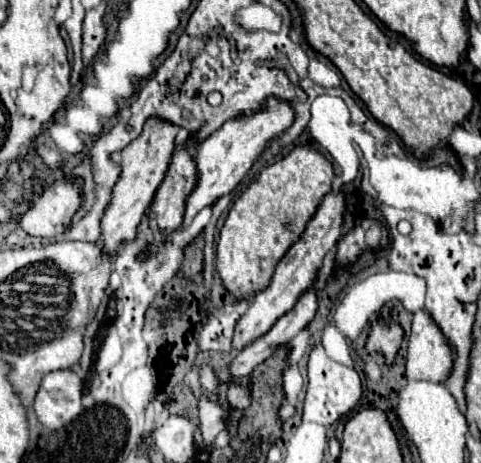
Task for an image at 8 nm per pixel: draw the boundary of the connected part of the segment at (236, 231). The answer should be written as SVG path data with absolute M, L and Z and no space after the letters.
M311 143L295 145L281 161L275 161L269 167L265 167L259 173L259 177L233 201L217 243L217 271L229 293L247 299L249 295L259 293L269 285L277 263L289 251L289 247L301 239L321 199L331 191L333 179L335 179L335 169L323 153L313 149Z

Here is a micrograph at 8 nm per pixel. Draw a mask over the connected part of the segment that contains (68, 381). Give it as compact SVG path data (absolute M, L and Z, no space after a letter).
M53 371L41 379L41 387L33 399L33 411L39 423L51 431L69 425L81 411L81 379L69 371Z

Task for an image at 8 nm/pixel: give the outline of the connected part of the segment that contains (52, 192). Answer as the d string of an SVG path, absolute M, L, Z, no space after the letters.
M61 179L21 215L19 225L33 237L55 237L63 233L81 205L81 181Z

